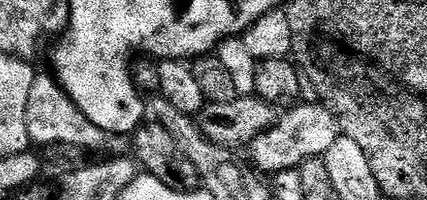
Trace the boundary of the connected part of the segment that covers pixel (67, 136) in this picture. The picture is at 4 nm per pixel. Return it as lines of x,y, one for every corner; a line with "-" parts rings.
37,75
34,86
30,86
30,99
26,101
26,130
33,145
57,144
66,142
66,146
82,146
93,154
116,154
125,147
125,137
115,136
112,132
102,130
74,106
64,87
51,75

